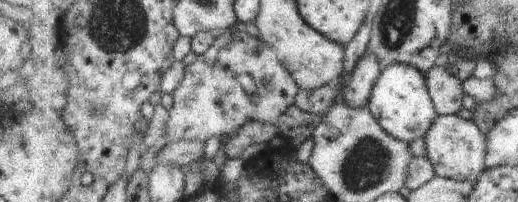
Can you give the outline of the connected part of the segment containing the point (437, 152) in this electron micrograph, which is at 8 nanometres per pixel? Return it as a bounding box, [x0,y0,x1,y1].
[425,115,490,180]

